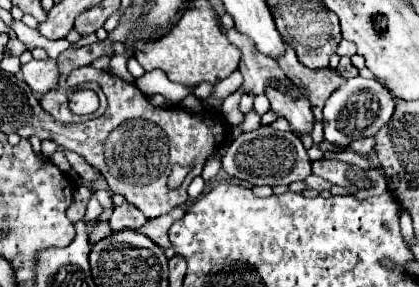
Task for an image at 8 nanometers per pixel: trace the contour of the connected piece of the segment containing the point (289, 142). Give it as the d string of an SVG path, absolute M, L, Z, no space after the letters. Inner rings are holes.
M261 126L253 132L237 136L225 156L221 158L221 166L229 176L245 180L249 184L267 184L267 186L289 186L291 182L305 180L311 174L311 162L307 158L307 150L301 140L293 132L271 130L269 126Z

